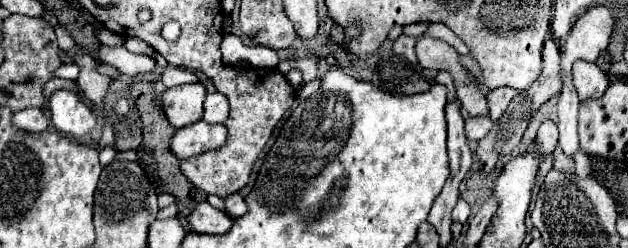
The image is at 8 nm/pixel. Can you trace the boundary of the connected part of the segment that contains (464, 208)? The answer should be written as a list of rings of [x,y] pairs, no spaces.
[[[460,199],[460,201],[456,203],[456,207],[452,209],[452,221],[456,221],[456,223],[466,223],[468,217],[470,217],[470,205]]]

